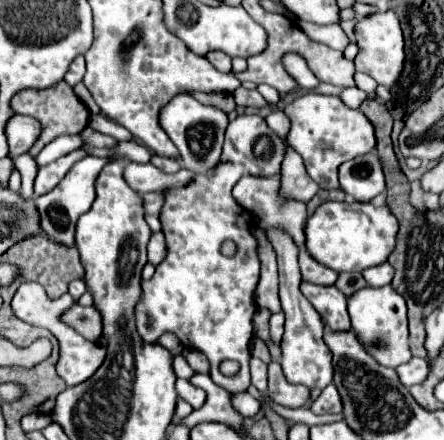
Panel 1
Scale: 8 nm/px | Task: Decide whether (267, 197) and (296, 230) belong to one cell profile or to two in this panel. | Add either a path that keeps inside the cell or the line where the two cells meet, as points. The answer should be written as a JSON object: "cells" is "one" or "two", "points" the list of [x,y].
{"cells":"one","points":[[276,217]]}

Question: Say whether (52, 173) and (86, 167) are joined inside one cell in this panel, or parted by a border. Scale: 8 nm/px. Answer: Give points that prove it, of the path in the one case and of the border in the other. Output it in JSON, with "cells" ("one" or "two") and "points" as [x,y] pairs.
{"cells":"two","points":[[35,198],[53,190],[73,167],[73,164],[76,164],[86,155]]}

